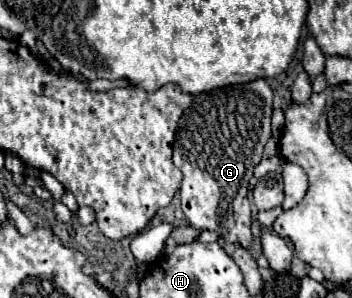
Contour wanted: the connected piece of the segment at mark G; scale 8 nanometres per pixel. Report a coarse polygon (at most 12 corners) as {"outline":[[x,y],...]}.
{"outline":[[266,79],[196,95],[174,165],[190,227],[254,243]]}

